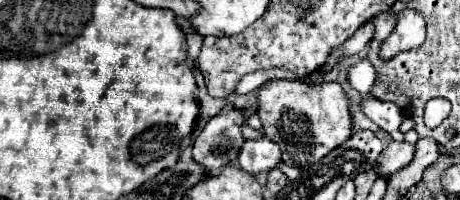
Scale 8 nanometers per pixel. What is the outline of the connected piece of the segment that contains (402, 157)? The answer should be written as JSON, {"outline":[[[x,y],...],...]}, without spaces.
{"outline":[[[391,141],[383,151],[381,151],[381,157],[377,157],[375,161],[375,167],[373,171],[379,175],[379,177],[387,177],[387,175],[393,175],[395,171],[399,171],[401,167],[405,167],[415,155],[415,147],[409,145],[407,141]]]}

